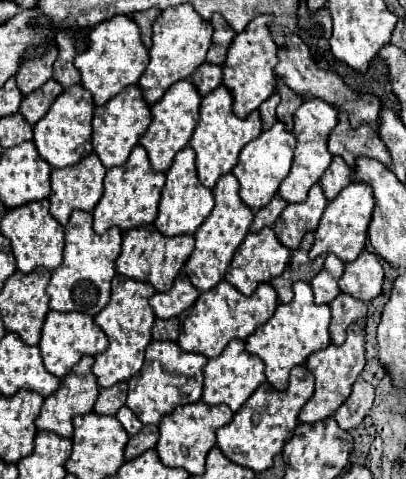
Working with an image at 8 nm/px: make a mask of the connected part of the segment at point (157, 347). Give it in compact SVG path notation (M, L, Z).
M152 340L146 348L144 368L128 382L126 406L140 418L142 424L158 424L164 414L172 412L176 406L198 402L202 396L202 368L206 356L182 352L176 342Z

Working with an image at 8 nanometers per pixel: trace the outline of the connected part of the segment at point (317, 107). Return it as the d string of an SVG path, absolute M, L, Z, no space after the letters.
M310 98L304 100L304 104L296 110L294 114L294 134L298 138L298 146L294 152L294 162L292 162L292 170L286 176L286 180L282 180L278 194L286 200L286 202L304 202L308 196L308 190L312 184L316 184L322 174L328 170L330 162L332 162L332 154L328 150L328 136L334 130L334 126L338 124L338 110L332 104L326 104L318 98Z

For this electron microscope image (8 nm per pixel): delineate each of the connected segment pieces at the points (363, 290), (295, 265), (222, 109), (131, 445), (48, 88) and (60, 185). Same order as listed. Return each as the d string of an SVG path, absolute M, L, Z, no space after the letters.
M362 252L354 262L346 264L346 270L340 278L340 290L356 296L362 302L376 298L382 292L384 270L376 254Z
M306 232L300 248L296 248L292 252L292 260L290 260L290 268L288 268L288 274L294 276L294 280L304 280L304 282L310 282L320 270L322 270L322 264L324 264L324 256L318 256L314 260L308 258L308 250L314 242L314 232Z
M224 84L202 98L200 122L196 126L196 132L192 134L190 146L196 150L198 178L206 188L214 188L220 176L232 172L232 168L238 162L240 150L262 132L262 118L258 110L254 110L248 118L238 118L232 112L232 104L234 104L234 96L228 88L224 88Z
M144 426L136 436L132 436L128 440L128 446L126 446L126 460L132 460L136 456L140 456L142 452L150 450L156 446L160 434L158 434L158 426Z
M50 78L42 88L38 88L36 92L32 94L26 94L22 98L22 104L20 104L20 114L30 122L30 124L36 124L50 108L50 104L54 102L54 98L62 92L62 84L58 84L54 78Z
M92 152L86 158L82 158L78 164L74 166L66 166L66 168L58 168L52 170L52 194L50 194L50 214L60 222L60 224L68 224L70 212L72 210L88 210L92 212L94 206L98 204L100 196L104 194L104 174L106 174L106 166L100 162L98 154Z

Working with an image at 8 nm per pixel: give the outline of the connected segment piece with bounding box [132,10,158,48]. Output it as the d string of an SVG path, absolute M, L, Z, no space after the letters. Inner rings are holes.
M146 10L146 12L136 12L132 14L132 18L136 20L136 24L140 24L142 30L142 42L146 44L146 48L150 48L150 40L152 40L152 24L158 18L156 10Z

